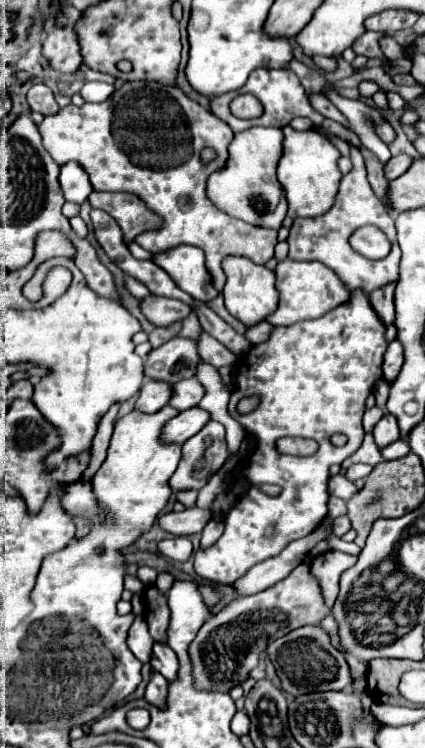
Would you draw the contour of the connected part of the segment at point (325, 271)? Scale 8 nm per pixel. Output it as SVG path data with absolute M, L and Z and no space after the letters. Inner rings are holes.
M287 258L277 264L275 276L275 286L279 290L279 306L271 316L265 318L273 326L291 326L301 320L319 318L349 298L349 290L345 288L345 284L341 284L341 280L337 280L337 276L321 262L293 262Z

